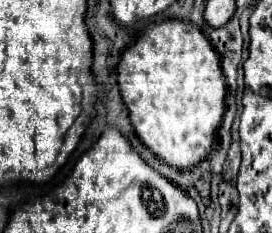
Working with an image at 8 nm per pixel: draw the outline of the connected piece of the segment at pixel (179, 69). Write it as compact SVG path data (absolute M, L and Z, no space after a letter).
M177 19L154 25L151 34L145 32L135 40L133 46L123 50L117 64L117 82L129 110L129 120L141 142L169 166L187 170L205 160L213 142L217 140L217 128L225 112L225 76L221 72L217 52L197 26Z

